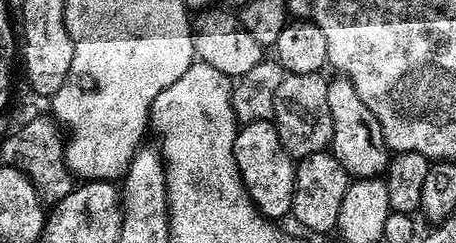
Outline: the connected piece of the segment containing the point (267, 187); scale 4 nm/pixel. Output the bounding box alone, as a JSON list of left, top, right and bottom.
[233,120,295,221]

